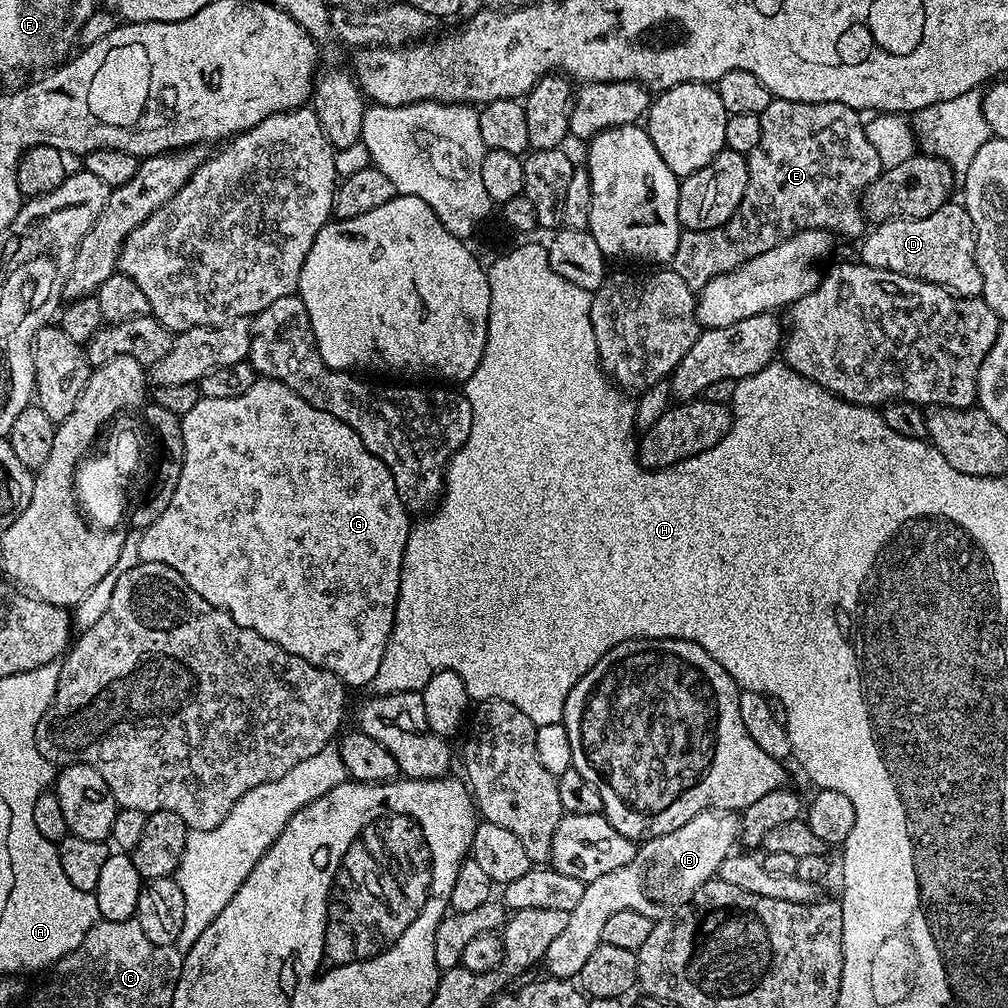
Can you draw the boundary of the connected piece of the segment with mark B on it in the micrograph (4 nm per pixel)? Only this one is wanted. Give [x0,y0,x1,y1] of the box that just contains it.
[546,808,740,980]

